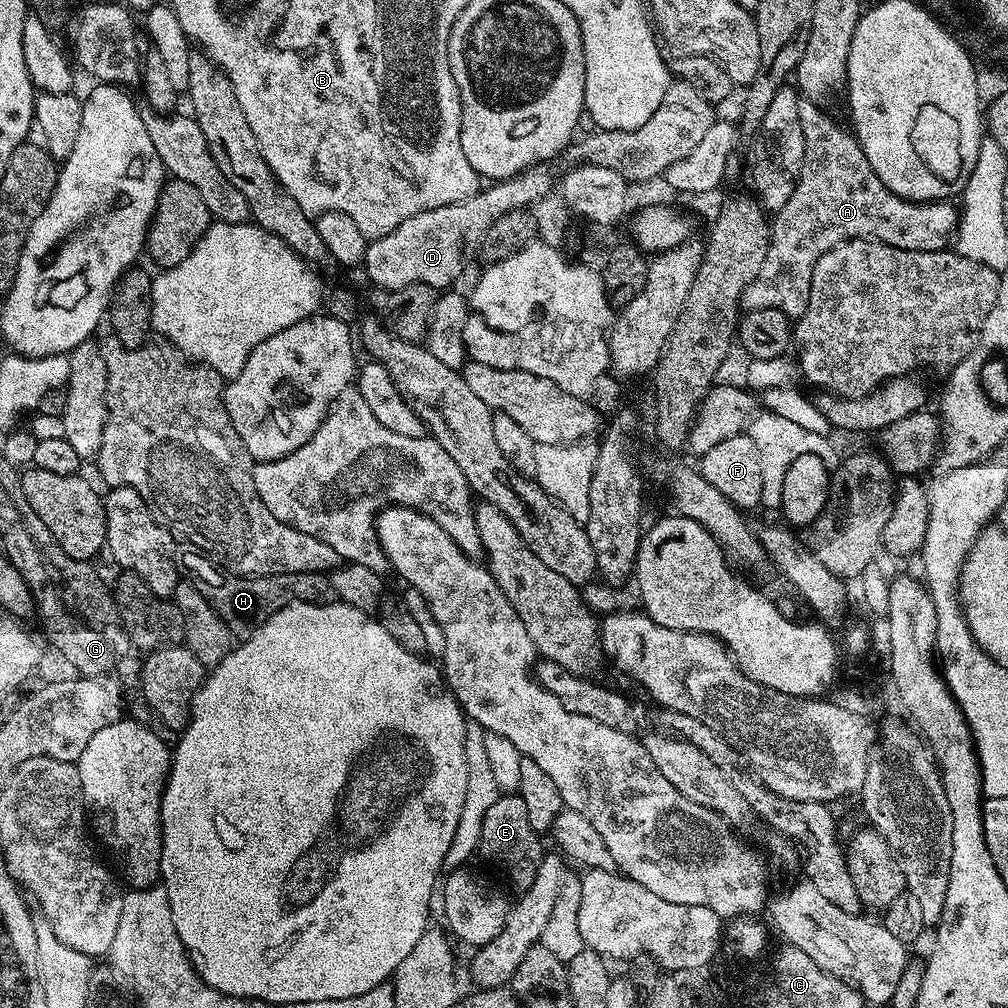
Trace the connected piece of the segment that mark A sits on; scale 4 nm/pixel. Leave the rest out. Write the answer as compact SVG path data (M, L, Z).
M808 98L801 99L798 106L802 138L806 138L802 170L796 179L794 194L786 198L786 206L782 206L782 210L775 213L771 221L766 262L762 262L762 270L758 270L754 282L746 286L742 301L745 309L777 308L789 318L799 318L810 302L810 282L814 266L818 258L822 258L822 254L826 254L834 246L847 240L865 239L880 240L902 250L938 252L949 247L960 222L960 213L955 203L903 200L898 194L882 186L882 178L878 178L878 174L870 170L870 162L866 162L866 154L862 154L862 146L855 135L845 125L844 129L830 113L823 112L820 107L819 103Z

